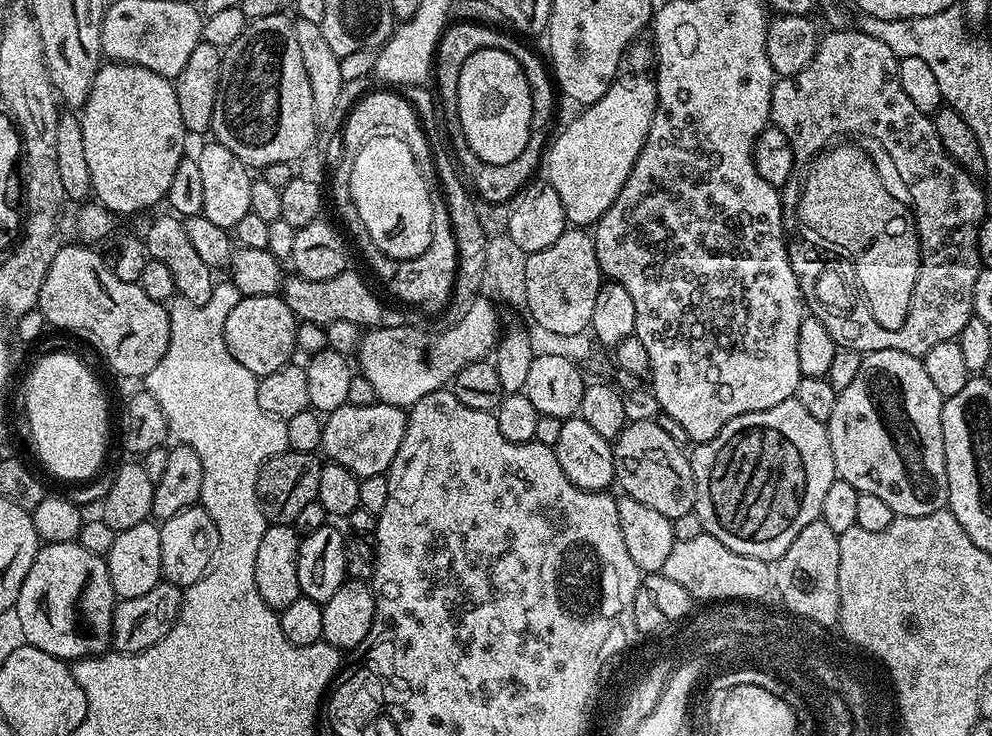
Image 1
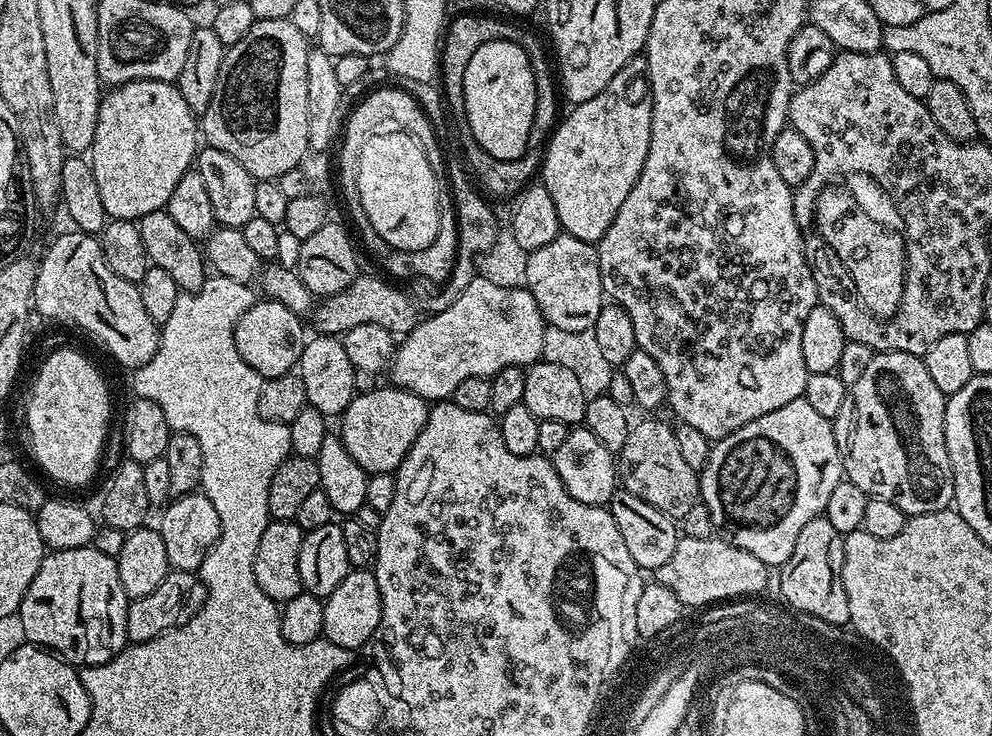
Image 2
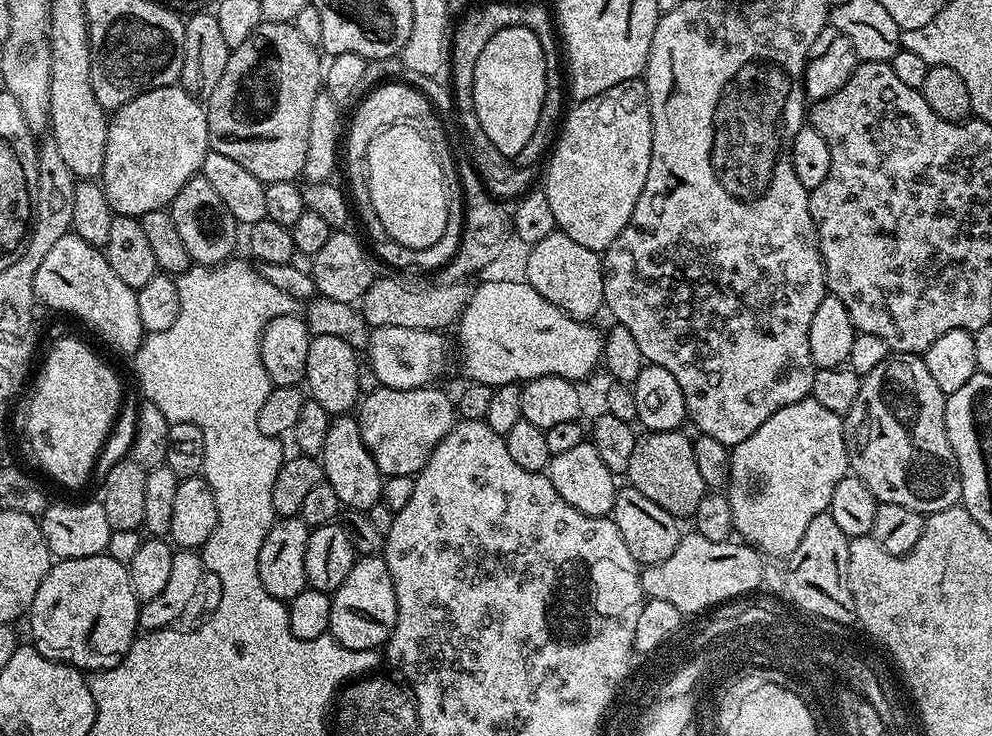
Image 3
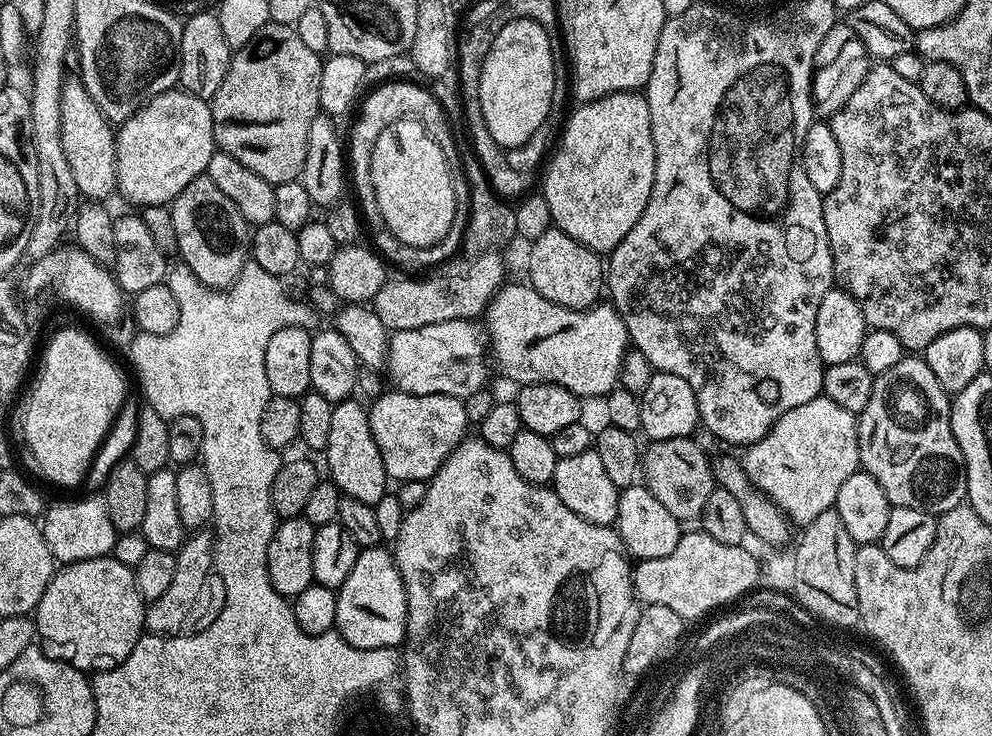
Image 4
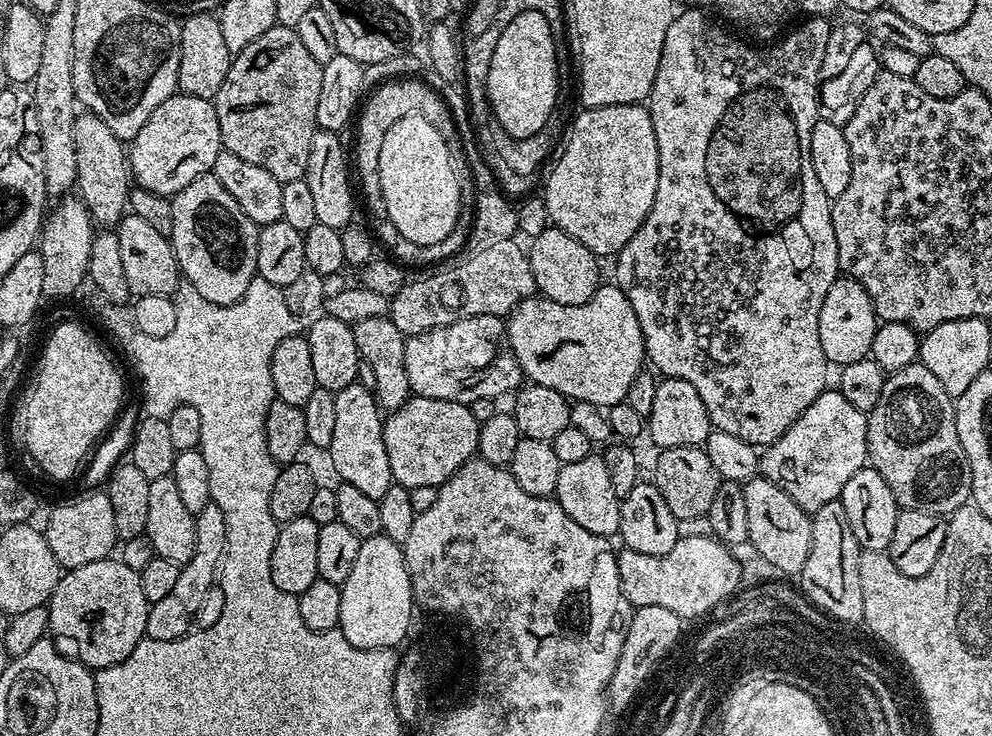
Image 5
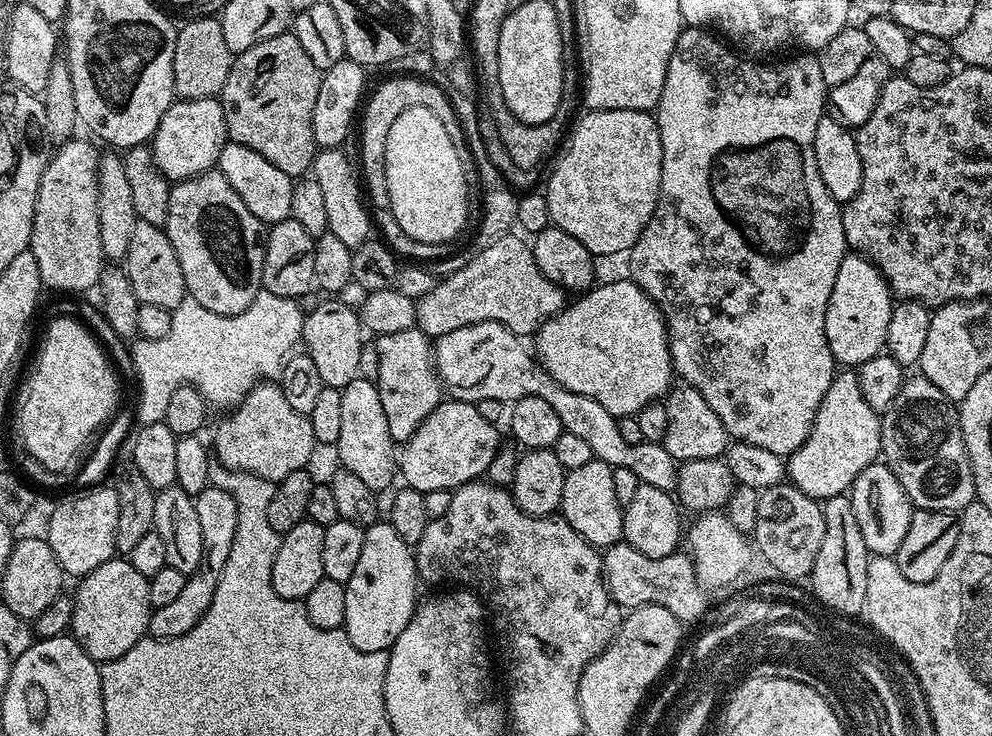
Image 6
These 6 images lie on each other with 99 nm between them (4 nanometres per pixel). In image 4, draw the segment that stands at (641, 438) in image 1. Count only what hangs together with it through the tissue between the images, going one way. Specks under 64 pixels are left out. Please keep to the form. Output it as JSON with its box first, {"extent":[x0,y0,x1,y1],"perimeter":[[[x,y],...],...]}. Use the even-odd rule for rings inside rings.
{"extent":[642,436,714,521],"perimeter":[[[687,436],[658,440],[647,446],[649,448],[645,447],[642,452],[642,480],[650,494],[654,494],[654,498],[658,498],[676,520],[699,521],[706,498],[710,498],[714,487],[709,453],[703,452],[699,443]]]}

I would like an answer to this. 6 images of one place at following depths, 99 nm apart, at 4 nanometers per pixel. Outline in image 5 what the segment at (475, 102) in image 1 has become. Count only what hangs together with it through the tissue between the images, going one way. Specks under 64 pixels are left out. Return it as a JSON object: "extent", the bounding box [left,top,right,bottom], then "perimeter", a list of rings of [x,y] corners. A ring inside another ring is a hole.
{"extent":[488,10,560,138],"perimeter":[[[526,10],[502,30],[488,71],[488,104],[494,120],[514,138],[530,138],[558,108],[560,83],[556,43],[550,22],[538,10]]]}

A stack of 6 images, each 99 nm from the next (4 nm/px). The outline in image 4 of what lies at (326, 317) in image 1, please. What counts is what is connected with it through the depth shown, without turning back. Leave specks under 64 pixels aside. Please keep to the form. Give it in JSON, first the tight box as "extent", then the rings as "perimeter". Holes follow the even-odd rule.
{"extent":[374,252,506,333],"perimeter":[[[487,252],[471,257],[467,263],[461,272],[448,272],[429,280],[388,279],[382,290],[378,290],[374,307],[389,333],[416,330],[430,323],[450,322],[452,319],[476,320],[483,317],[497,292],[506,284],[505,257],[500,252]]]}

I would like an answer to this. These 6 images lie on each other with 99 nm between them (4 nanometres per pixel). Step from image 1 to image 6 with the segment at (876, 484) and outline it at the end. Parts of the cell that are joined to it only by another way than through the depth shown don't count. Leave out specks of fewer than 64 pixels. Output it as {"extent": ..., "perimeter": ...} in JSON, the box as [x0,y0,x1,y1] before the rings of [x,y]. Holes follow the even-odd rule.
{"extent":[880,374,976,513],"perimeter":[[[919,374],[909,375],[904,384],[894,394],[894,402],[880,417],[880,451],[883,463],[902,482],[902,490],[910,498],[913,509],[942,510],[963,513],[964,507],[976,500],[976,483],[972,473],[972,463],[966,450],[966,442],[960,429],[960,414],[957,405],[934,386],[934,382]]]}

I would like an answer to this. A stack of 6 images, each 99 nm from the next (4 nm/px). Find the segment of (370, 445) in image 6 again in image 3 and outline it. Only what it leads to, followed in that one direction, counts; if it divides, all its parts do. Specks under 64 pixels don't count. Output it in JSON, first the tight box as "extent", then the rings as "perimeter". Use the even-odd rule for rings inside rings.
{"extent":[318,414,385,513],"perimeter":[[[336,414],[332,416],[330,430],[326,430],[326,446],[322,446],[318,459],[324,470],[324,479],[328,480],[331,488],[338,493],[338,502],[344,508],[353,508],[359,512],[368,513],[370,506],[381,503],[380,495],[385,477],[380,475],[370,450],[366,450],[366,442],[362,442],[360,422],[355,415]]]}

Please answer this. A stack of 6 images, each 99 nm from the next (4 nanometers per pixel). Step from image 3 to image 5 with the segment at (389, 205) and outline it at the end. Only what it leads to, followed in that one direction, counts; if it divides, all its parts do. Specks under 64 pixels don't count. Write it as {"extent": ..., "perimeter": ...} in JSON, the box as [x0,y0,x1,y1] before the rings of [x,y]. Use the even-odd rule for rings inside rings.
{"extent":[378,116,462,246],"perimeter":[[[407,116],[401,120],[393,120],[386,130],[386,138],[382,138],[382,150],[378,150],[378,178],[384,199],[384,212],[394,222],[396,232],[402,238],[410,238],[412,244],[430,246],[442,244],[444,239],[457,231],[460,220],[460,187],[462,181],[454,174],[454,166],[450,166],[450,150],[442,138],[439,127],[431,124],[428,116]]]}

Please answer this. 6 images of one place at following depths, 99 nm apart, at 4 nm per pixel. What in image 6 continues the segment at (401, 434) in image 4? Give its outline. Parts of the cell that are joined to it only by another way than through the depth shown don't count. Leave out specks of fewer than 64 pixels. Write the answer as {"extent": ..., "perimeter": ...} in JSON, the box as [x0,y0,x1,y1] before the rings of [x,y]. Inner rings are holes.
{"extent":[398,398,502,493],"perimeter":[[[451,398],[441,399],[440,405],[432,411],[414,430],[409,440],[403,441],[398,452],[398,472],[407,487],[426,493],[430,490],[455,490],[472,480],[479,480],[485,475],[490,462],[502,447],[501,429],[495,424],[486,422],[482,414],[478,414],[475,403],[468,403]]]}

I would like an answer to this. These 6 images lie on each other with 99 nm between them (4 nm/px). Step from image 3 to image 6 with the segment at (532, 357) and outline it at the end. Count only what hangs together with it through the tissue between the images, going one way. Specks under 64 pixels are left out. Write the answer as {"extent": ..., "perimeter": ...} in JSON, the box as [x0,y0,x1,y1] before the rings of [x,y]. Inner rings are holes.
{"extent":[534,278,674,418],"perimeter":[[[630,278],[612,280],[609,284],[603,284],[603,282],[597,283],[595,287],[583,293],[577,300],[580,300],[577,304],[569,303],[558,315],[551,316],[534,334],[534,341],[536,340],[534,352],[541,366],[543,366],[563,388],[566,390],[574,390],[574,394],[586,394],[586,398],[594,398],[594,402],[599,402],[605,410],[610,410],[610,414],[617,418],[622,416],[635,416],[636,413],[641,412],[647,404],[657,403],[657,401],[673,387],[674,369],[672,366],[672,355],[668,349],[668,327],[664,325],[664,315],[657,310],[654,301]]]}

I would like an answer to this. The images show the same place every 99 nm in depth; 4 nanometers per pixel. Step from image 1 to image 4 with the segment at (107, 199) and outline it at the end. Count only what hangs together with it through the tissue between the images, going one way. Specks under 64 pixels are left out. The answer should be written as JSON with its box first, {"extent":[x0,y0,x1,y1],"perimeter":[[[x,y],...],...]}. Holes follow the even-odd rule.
{"extent":[116,90,217,205],"perimeter":[[[183,90],[163,92],[150,98],[129,120],[119,125],[116,132],[116,186],[119,195],[124,195],[132,204],[171,205],[176,196],[194,178],[205,175],[213,152],[217,151],[212,110],[209,101],[199,100]]]}

